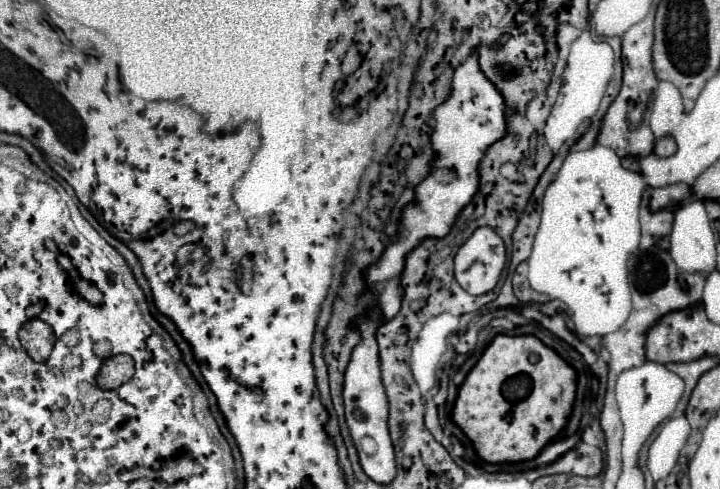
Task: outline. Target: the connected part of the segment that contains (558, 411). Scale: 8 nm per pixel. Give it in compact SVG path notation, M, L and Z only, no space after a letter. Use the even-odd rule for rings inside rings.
M499 334L487 346L477 366L467 374L465 382L459 388L453 420L469 436L477 454L487 462L523 462L535 458L543 446L547 446L566 426L573 400L575 400L577 372L569 366L555 350L545 346L535 336L505 336ZM529 352L537 352L541 360L537 364L529 362Z

